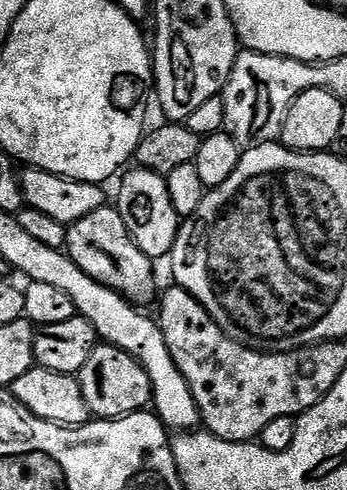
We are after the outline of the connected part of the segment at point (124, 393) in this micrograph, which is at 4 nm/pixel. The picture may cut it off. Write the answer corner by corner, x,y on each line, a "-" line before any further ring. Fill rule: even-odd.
108,344
93,347
87,364
83,364
79,381
90,415
101,420
126,418
128,414
144,411
153,400
153,385
144,368
130,354

